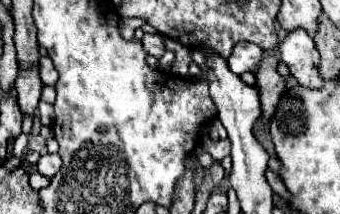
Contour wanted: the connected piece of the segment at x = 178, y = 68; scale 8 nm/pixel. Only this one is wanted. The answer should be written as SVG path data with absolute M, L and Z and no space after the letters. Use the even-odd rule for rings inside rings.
M171 38L165 39L165 45L167 50L171 50L175 53L175 59L171 67L171 72L175 74L175 76L185 77L192 61L192 48L183 45L179 41L171 40Z

